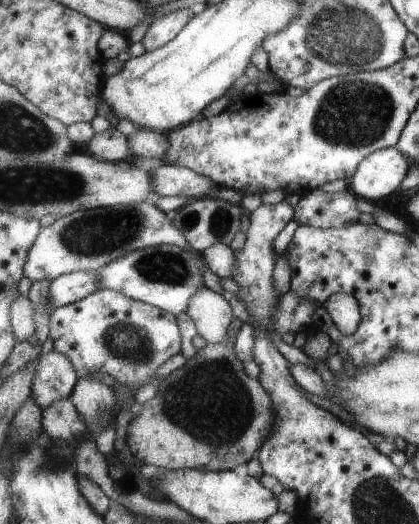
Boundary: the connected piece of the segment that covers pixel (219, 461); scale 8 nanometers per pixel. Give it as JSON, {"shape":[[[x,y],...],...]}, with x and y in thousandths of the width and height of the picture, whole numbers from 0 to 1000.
{"shape":[[[563,615],[547,630],[542,649],[504,655],[475,666],[446,695],[425,700],[389,725],[375,754],[322,781],[327,794],[308,811],[303,847],[313,866],[339,885],[427,897],[475,893],[501,899],[582,897],[585,885],[630,855],[659,813],[656,763],[618,721],[599,721],[585,706],[587,687],[561,666],[578,616]]]}

